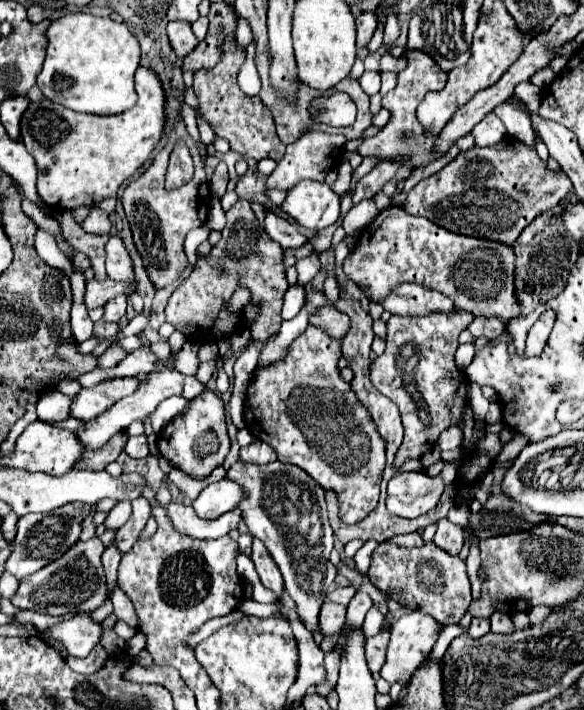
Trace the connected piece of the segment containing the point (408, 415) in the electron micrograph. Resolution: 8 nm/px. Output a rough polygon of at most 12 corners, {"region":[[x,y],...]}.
{"region":[[388,320],[370,380],[402,414],[394,468],[422,458],[468,402],[454,364],[474,320]]}

